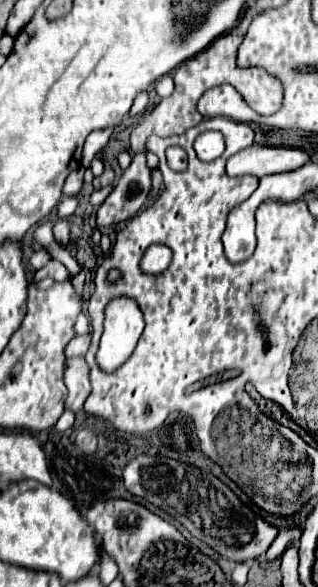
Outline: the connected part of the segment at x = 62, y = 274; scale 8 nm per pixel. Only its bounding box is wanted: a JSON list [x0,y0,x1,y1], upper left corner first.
[34,260,70,282]

